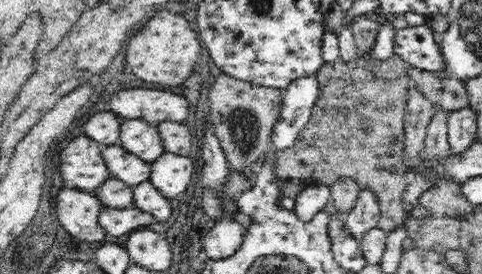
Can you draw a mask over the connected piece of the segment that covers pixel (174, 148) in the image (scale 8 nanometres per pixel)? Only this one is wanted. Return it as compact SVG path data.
M159 122L154 129L160 137L160 143L162 143L166 154L180 157L189 156L191 148L193 148L192 137L183 122Z

